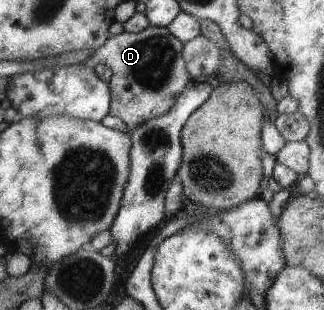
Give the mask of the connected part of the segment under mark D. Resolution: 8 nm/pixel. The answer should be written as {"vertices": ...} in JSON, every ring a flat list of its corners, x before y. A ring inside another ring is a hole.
{"vertices":[[148,24,136,33,123,29,119,34,109,35,82,63,93,69,98,62,104,62,110,68,108,114,124,122,126,133,132,132,150,118,164,115,190,81,191,77,181,56,182,44,165,27]]}

